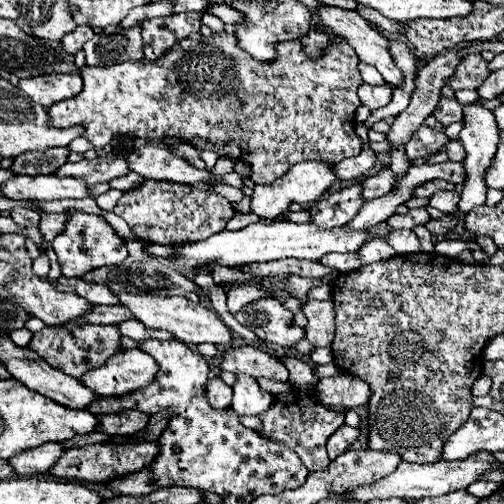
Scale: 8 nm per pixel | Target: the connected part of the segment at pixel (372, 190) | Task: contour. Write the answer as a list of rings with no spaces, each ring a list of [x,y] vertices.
[[[379,170],[379,172],[373,172],[371,176],[367,176],[361,184],[363,184],[363,200],[373,200],[373,198],[379,198],[379,196],[385,196],[391,192],[391,186],[393,186],[393,180],[395,180],[395,174],[391,170]]]

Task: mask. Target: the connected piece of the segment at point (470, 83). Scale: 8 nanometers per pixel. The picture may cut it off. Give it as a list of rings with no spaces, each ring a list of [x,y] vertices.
[[[469,54],[469,56],[459,60],[455,74],[447,80],[447,84],[453,90],[465,90],[465,88],[477,90],[487,76],[489,76],[489,70],[487,70],[487,62],[483,60],[483,56]]]

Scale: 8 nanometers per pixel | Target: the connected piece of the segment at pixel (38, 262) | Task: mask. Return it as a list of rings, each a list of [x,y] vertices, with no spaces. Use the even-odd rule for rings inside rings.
[[[39,256],[33,261],[33,272],[39,277],[46,277],[50,271],[50,261],[47,256]]]

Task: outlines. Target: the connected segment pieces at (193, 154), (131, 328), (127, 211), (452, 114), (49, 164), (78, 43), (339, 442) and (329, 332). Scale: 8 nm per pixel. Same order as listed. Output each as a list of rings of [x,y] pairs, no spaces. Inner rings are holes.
[[[179,144],[179,146],[171,146],[179,156],[185,156],[185,160],[189,162],[189,164],[193,164],[195,168],[199,168],[199,170],[207,170],[207,166],[205,166],[205,162],[199,158],[199,154],[197,154],[197,150],[191,146],[191,144]]]
[[[125,320],[125,322],[117,324],[117,328],[119,328],[119,332],[121,332],[123,336],[129,336],[129,338],[133,338],[133,340],[137,340],[137,342],[143,342],[143,340],[147,340],[147,338],[157,338],[157,340],[167,340],[167,338],[171,338],[169,332],[149,330],[145,324],[139,324],[139,320]]]
[[[145,180],[139,188],[123,192],[113,208],[121,216],[131,232],[139,240],[151,240],[155,244],[175,244],[179,240],[205,240],[225,228],[235,210],[227,198],[213,190],[199,190],[187,184],[175,184],[171,180]]]
[[[441,98],[433,116],[443,124],[449,126],[453,122],[461,122],[461,104],[457,100],[449,100],[449,98]]]
[[[51,148],[47,152],[27,152],[23,156],[17,156],[11,164],[11,170],[15,174],[51,174],[55,168],[63,166],[67,162],[69,150],[67,148]]]
[[[77,26],[71,34],[67,34],[63,38],[63,50],[67,54],[73,54],[75,56],[83,48],[83,44],[87,40],[91,40],[91,36],[93,36],[93,30],[89,26]]]
[[[343,424],[343,428],[339,428],[335,434],[331,434],[329,442],[327,442],[327,452],[329,452],[329,458],[335,460],[339,454],[343,454],[349,446],[353,446],[359,438],[359,430],[357,428],[351,428],[347,424]]]
[[[309,300],[305,302],[307,314],[307,328],[305,338],[313,346],[331,346],[333,332],[335,332],[335,308],[331,300]]]

